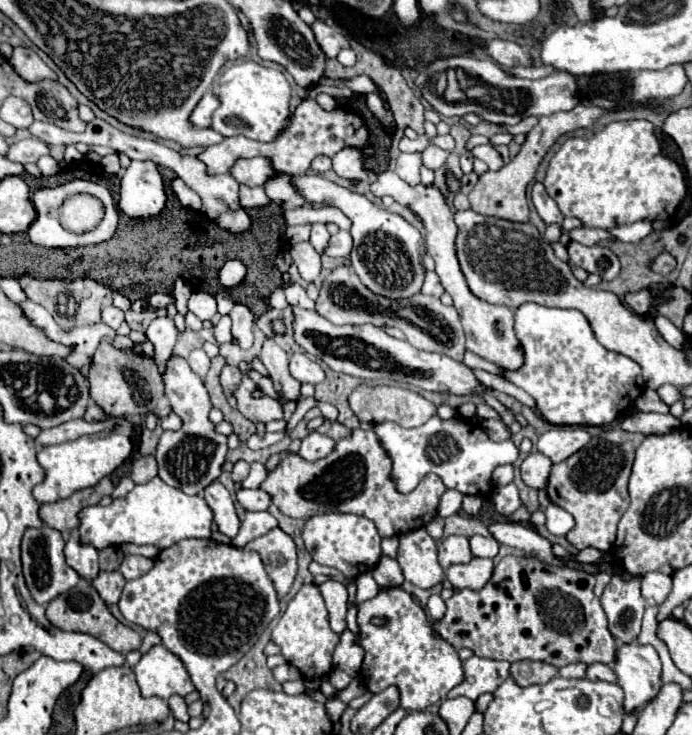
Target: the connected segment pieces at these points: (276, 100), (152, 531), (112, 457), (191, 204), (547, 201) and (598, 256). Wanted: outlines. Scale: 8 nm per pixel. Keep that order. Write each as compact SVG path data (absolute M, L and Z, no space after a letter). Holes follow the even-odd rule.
M227 60L215 74L211 92L219 98L219 108L213 114L211 128L221 136L245 136L259 142L271 142L281 130L289 126L289 100L291 88L283 72L261 66L257 62ZM241 63L241 64L238 64Z
M155 476L145 484L137 484L125 498L115 498L109 506L95 504L83 508L79 512L79 520L79 542L93 546L95 550L103 550L107 546L119 548L123 544L151 544L165 550L185 538L211 538L213 512L203 496L189 496Z
M123 432L91 434L91 436L81 436L73 442L43 446L37 452L37 462L45 470L45 480L33 488L33 496L39 504L63 500L77 490L97 484L103 476L109 476L117 466L121 466L131 456L131 452L133 452L131 440Z
M175 178L171 186L173 186L173 192L179 196L179 200L181 200L181 204L183 204L185 208L201 210L201 198L197 196L197 192L193 192L191 188L187 188L181 178Z
M541 182L533 184L533 192L531 192L531 200L539 212L539 216L543 218L545 224L553 224L553 222L561 222L563 216L557 208L557 202L545 192L545 186Z
M579 242L567 244L569 260L587 270L589 274L599 274L605 282L619 274L619 258L605 246L583 246Z

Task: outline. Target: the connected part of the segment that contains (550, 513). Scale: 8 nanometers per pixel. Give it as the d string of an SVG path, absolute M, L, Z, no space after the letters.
M549 504L545 510L545 516L547 516L545 526L553 536L567 536L569 530L573 528L573 522L575 522L573 516L557 504Z

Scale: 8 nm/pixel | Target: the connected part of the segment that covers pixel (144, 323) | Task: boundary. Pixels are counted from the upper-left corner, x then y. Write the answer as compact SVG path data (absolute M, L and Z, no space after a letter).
M129 310L129 312L125 314L125 320L127 320L127 324L131 326L131 330L145 332L147 326L149 326L149 322L161 316L159 312L165 312L165 310L151 310L151 312L131 312L131 310Z

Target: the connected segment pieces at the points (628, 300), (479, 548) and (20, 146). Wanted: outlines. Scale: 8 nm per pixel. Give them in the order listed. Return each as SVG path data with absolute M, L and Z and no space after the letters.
M639 290L639 292L627 292L625 294L625 304L633 308L637 314L647 314L651 310L651 292L649 290Z
M473 536L469 540L471 544L471 554L479 556L479 558L495 558L499 552L499 544L493 538L485 538L485 536Z
M29 138L29 140L19 140L19 142L11 144L5 158L11 162L27 164L27 162L37 162L39 156L43 156L43 154L49 154L47 144L37 138Z

